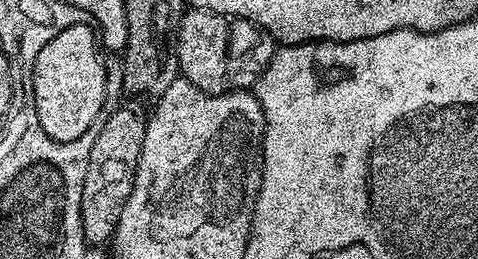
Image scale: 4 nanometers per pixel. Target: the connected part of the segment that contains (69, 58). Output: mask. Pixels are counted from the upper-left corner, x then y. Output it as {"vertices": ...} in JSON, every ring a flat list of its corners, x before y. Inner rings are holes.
{"vertices":[[81,22,64,28,35,56,30,67,30,85,36,90,76,90,76,106,88,106,88,114,98,120,106,98,106,70,96,48,96,32,89,23]]}

